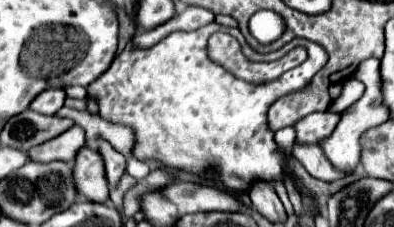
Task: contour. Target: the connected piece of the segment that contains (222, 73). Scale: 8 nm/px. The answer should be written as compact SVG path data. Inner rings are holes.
M209 23L205 27L199 27L197 31L173 31L165 39L161 39L157 45L149 49L133 47L127 43L127 47L115 57L113 65L105 75L101 75L95 83L87 87L89 95L95 97L99 105L99 113L103 119L111 119L113 123L127 123L133 127L137 143L135 143L135 157L141 161L157 159L165 167L171 169L183 169L191 171L195 175L205 175L207 169L217 171L217 183L223 183L225 187L231 187L231 191L245 191L251 181L255 179L281 179L283 169L283 155L277 151L277 145L273 141L273 131L267 125L267 111L269 107L289 91L299 91L307 87L307 83L313 79L313 75L327 63L327 53L317 47L317 43L309 43L307 39L293 39L291 43L283 45L281 49L273 53L257 53L249 47L245 37L239 29L223 27L219 23ZM223 31L233 35L241 47L247 59L251 61L275 61L281 59L285 53L289 53L295 47L307 49L307 61L299 67L283 73L281 77L267 81L267 83L247 83L233 73L225 71L219 63L211 61L207 55L207 41L213 33Z

